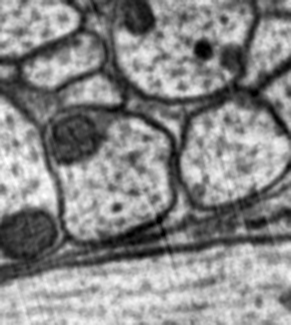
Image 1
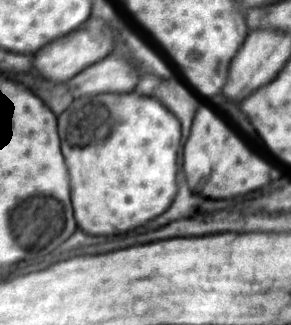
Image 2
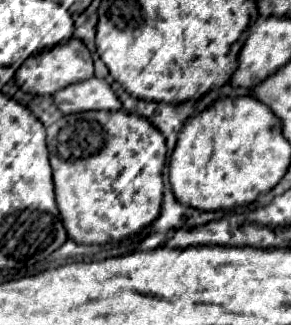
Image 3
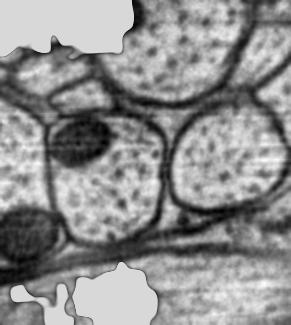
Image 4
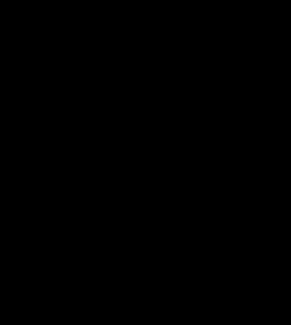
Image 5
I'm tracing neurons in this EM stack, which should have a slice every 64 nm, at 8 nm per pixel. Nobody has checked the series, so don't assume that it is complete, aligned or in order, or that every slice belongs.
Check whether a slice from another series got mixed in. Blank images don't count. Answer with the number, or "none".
none

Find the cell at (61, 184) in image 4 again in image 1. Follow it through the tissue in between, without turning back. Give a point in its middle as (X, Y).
(106, 167)

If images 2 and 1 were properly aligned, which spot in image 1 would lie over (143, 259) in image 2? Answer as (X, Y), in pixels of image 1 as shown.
(134, 271)

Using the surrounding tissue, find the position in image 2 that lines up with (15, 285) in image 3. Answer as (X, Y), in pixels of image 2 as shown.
(25, 280)

